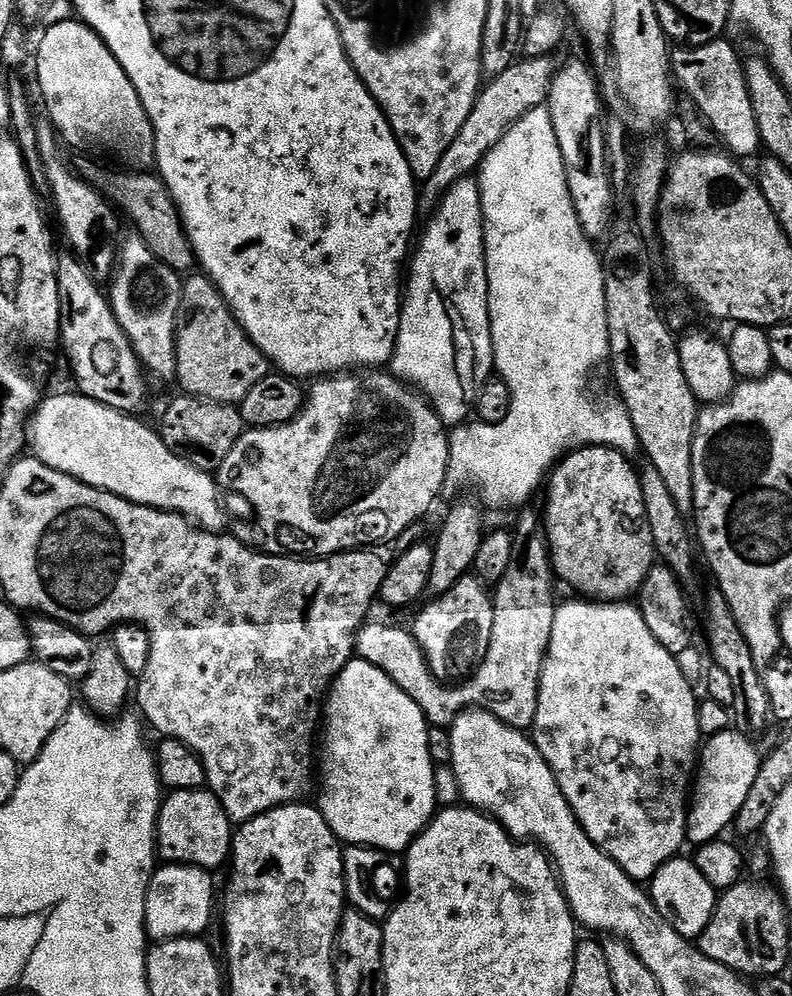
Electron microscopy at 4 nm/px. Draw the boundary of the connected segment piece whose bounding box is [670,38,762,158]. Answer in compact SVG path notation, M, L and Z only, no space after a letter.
M721 38L710 42L706 46L697 48L677 47L670 56L670 71L675 83L680 84L688 91L688 96L692 99L691 107L702 117L704 123L712 127L712 132L716 135L717 141L731 155L737 158L752 156L757 151L761 151L762 145L758 134L758 118L754 118L754 106L750 102L750 90L746 86L744 77L744 60L736 53L736 48L732 44L727 44L727 39Z

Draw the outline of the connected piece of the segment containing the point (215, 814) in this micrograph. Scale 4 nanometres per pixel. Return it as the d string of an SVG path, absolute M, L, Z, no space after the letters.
M172 790L163 797L160 817L156 819L156 846L161 861L216 870L223 860L225 863L229 859L233 835L233 821L210 790Z

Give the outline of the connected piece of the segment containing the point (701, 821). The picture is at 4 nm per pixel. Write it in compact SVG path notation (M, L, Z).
M735 730L714 734L703 741L698 753L694 787L690 792L686 833L689 845L699 846L721 839L727 833L724 831L733 827L736 816L750 795L750 786L754 786L754 778L758 778L762 752L752 743L749 737Z

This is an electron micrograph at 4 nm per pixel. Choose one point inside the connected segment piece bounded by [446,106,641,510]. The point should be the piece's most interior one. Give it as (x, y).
(546, 299)

